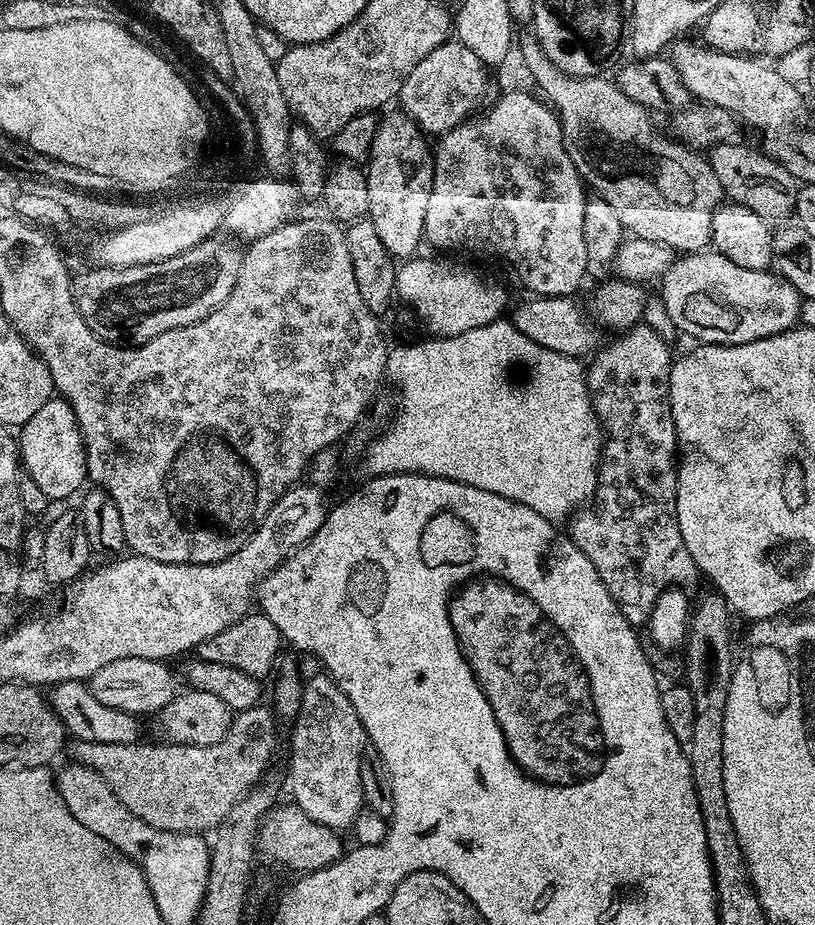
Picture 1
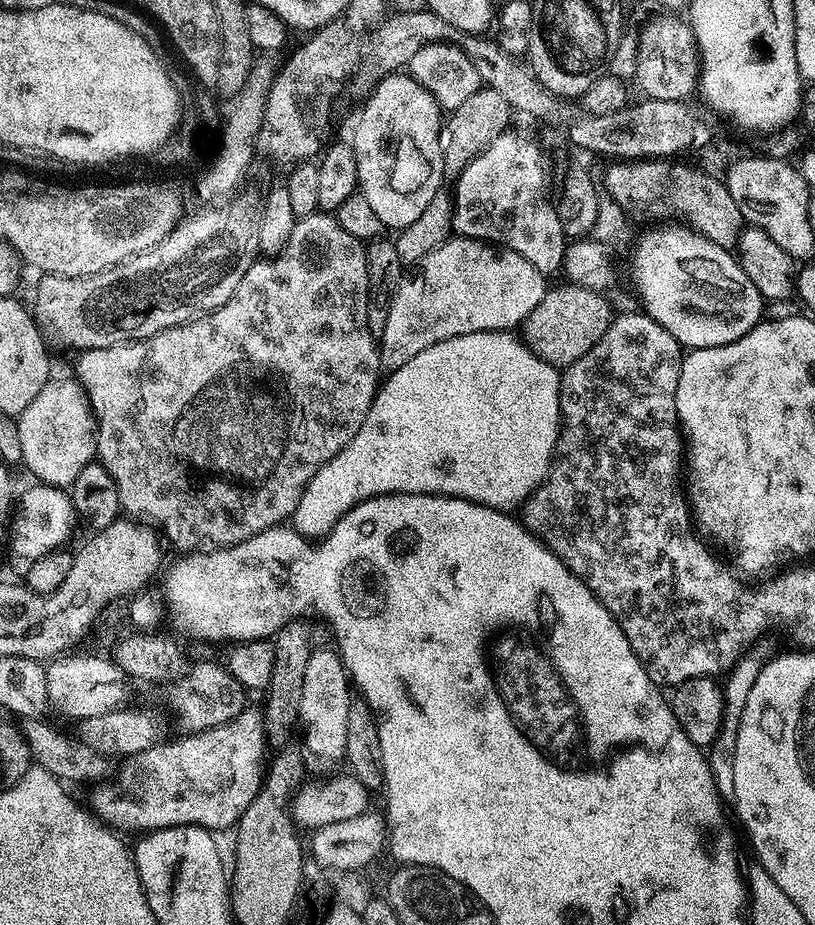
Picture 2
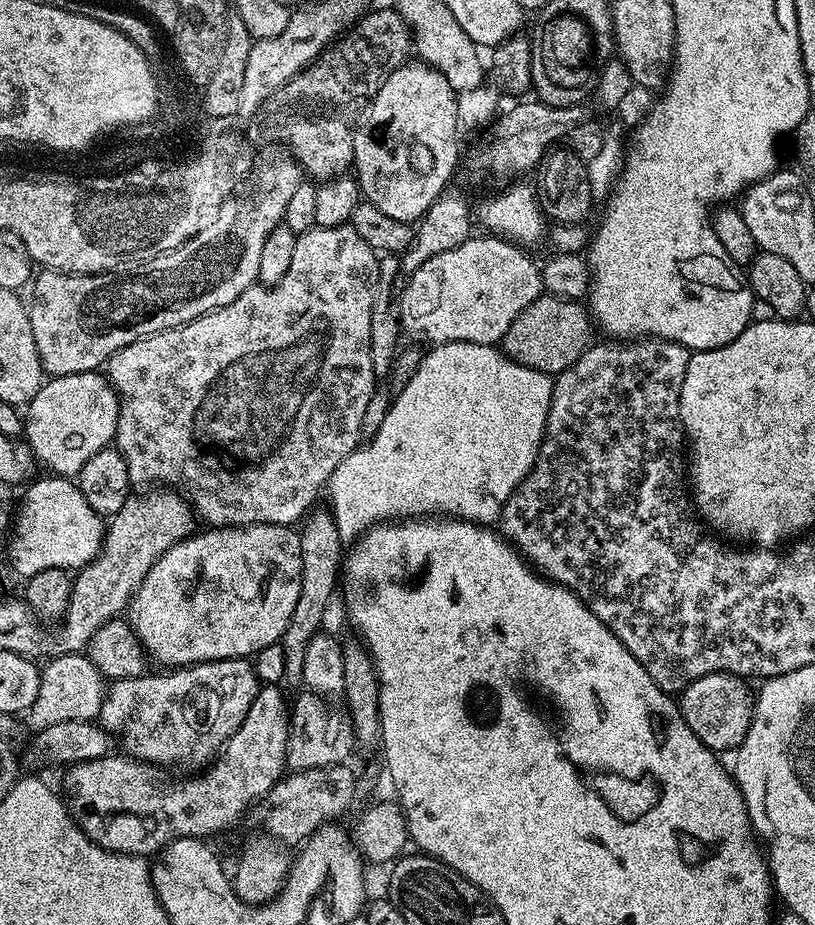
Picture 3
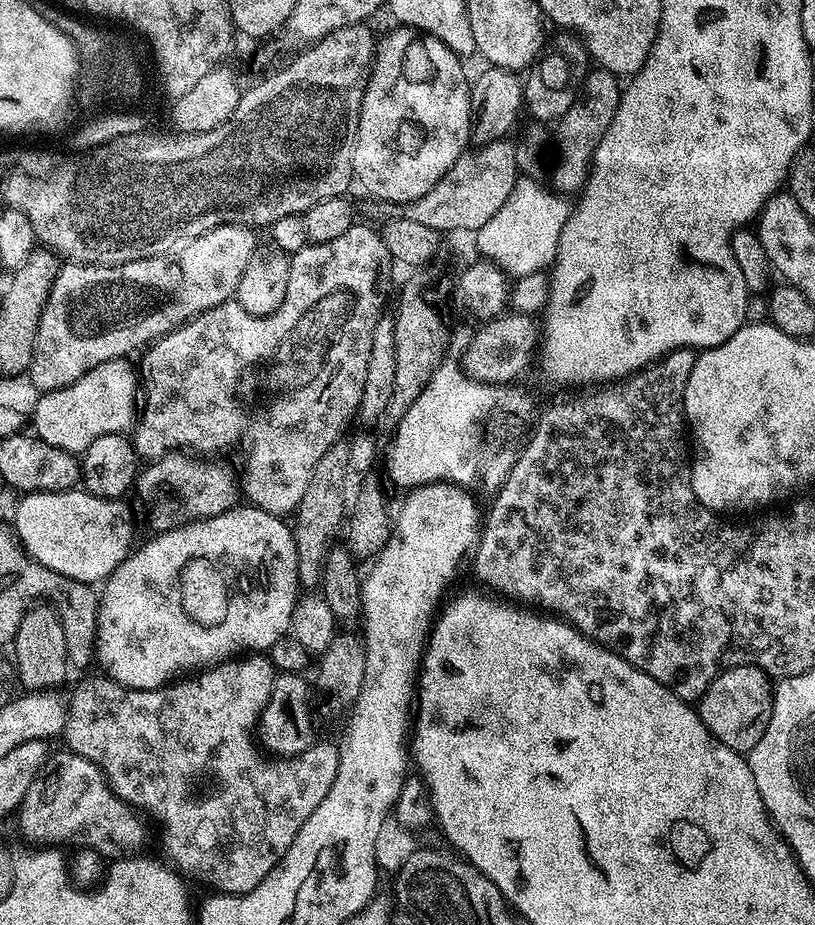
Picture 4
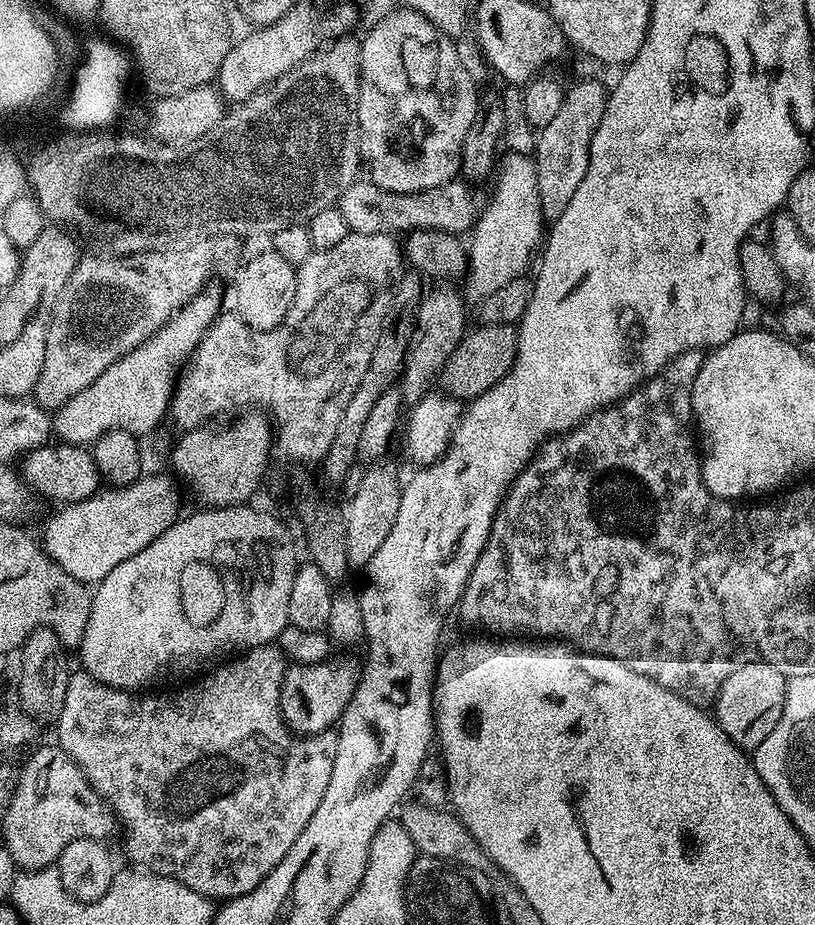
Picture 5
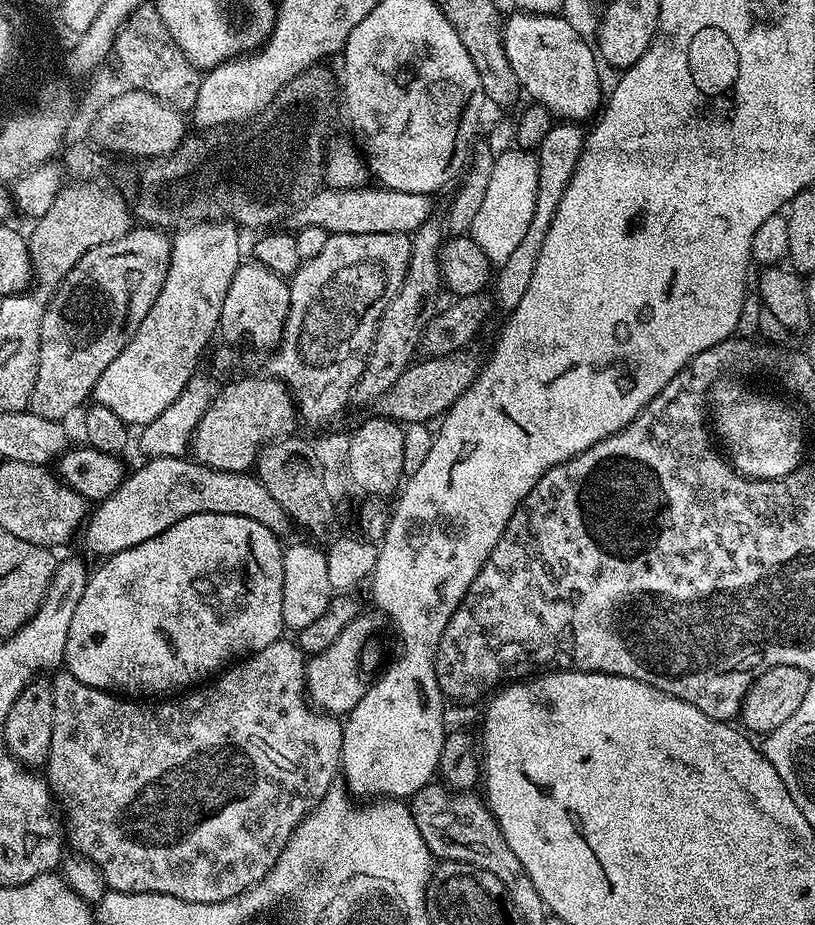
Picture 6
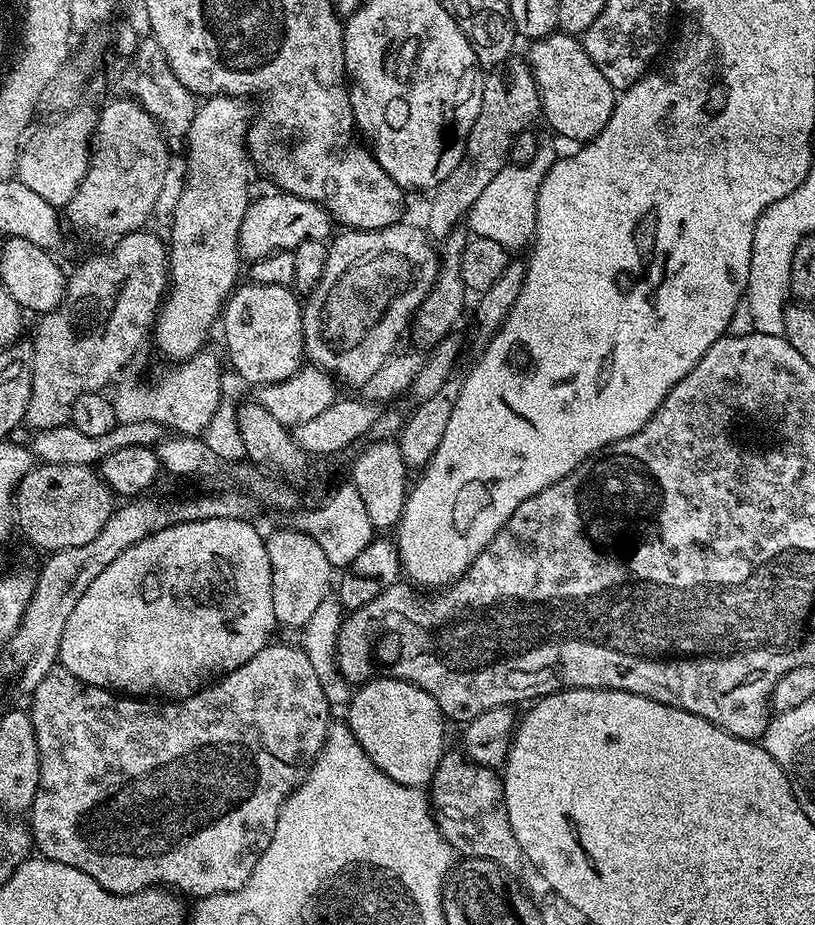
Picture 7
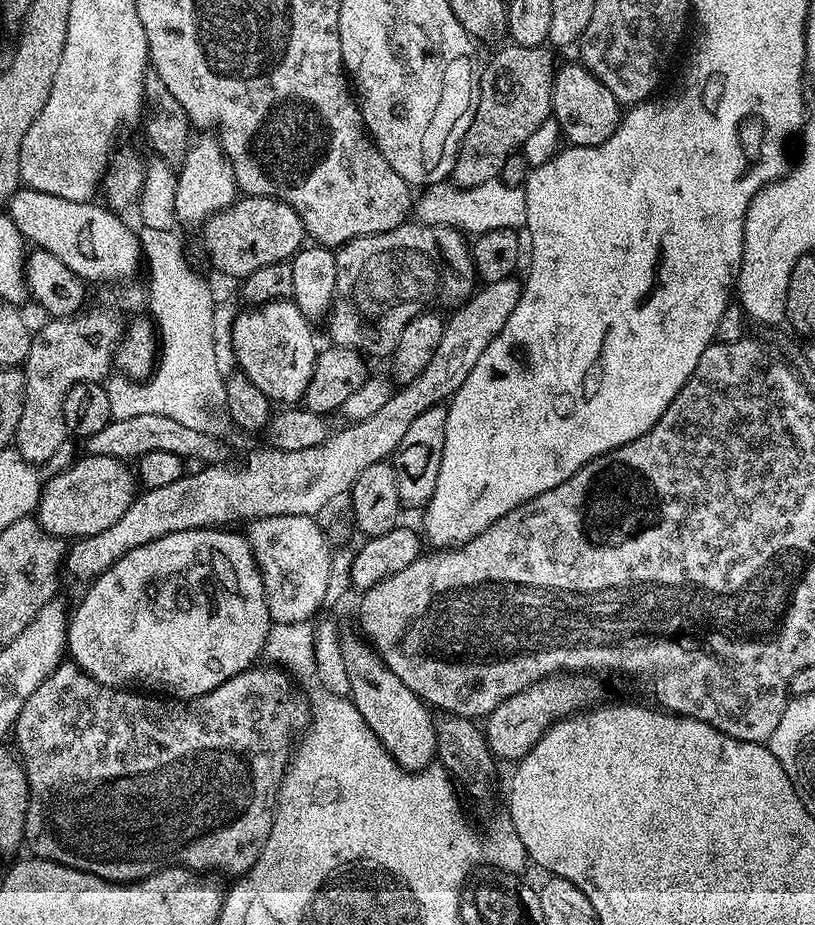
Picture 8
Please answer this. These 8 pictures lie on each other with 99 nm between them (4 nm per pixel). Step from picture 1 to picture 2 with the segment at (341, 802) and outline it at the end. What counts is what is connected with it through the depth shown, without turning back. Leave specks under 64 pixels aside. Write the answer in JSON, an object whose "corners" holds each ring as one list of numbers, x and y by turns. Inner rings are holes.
{"corners":[[317,647,310,654,302,689,302,710,298,728,302,736,304,732,304,744,310,755,340,762,346,754,346,722,350,719,354,688,339,652,328,648]]}

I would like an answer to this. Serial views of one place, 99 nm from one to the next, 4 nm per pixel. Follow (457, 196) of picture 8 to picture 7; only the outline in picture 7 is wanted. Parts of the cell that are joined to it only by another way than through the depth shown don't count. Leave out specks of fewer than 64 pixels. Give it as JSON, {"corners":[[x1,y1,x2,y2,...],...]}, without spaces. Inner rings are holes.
{"corners":[[540,163,506,166,497,174,494,182,490,182,486,190,482,190,478,202,474,202,474,206,468,211,466,217,466,224,472,236,485,236,490,238,490,242,498,242,509,250,520,248,524,243,527,245,533,239,536,231,538,190,542,178,549,170,547,163]]}

